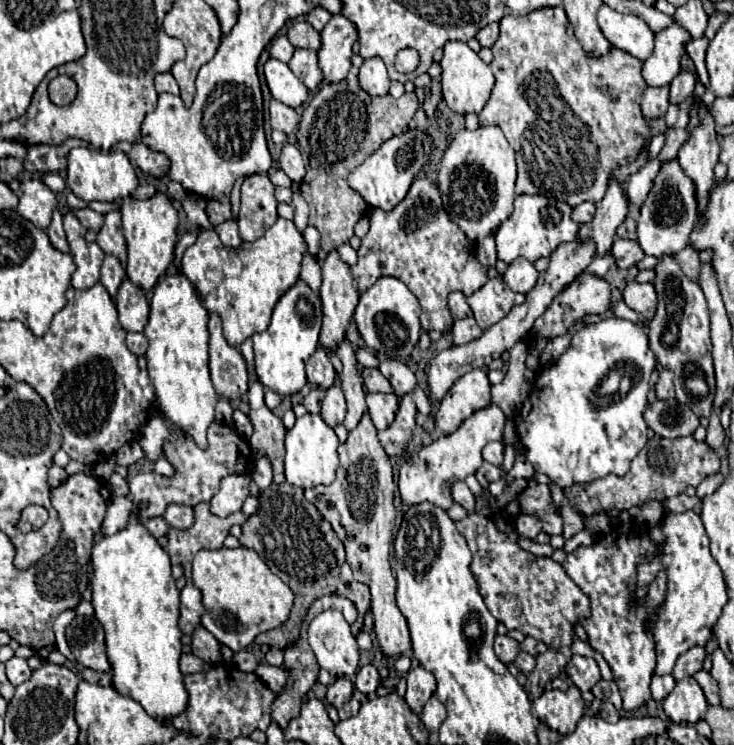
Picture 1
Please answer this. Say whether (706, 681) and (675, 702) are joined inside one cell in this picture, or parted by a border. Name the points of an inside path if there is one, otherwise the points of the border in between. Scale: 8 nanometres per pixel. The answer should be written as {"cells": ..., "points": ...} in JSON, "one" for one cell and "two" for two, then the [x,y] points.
{"cells":"two","points":[[694,677],[695,680],[697,680],[697,682],[699,683],[699,686],[701,686],[701,688],[703,689],[707,702],[710,704],[710,706]]}

